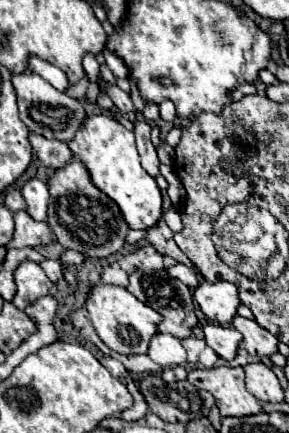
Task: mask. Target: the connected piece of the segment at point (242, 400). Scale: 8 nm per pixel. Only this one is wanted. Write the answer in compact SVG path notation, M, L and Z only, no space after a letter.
M214 367L214 369L194 369L188 373L188 381L212 393L216 407L222 417L244 417L260 413L258 399L244 387L242 367Z

